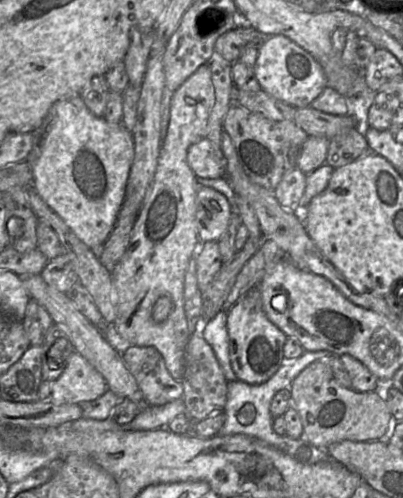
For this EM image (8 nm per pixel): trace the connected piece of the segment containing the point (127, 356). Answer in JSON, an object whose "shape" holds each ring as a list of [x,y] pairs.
{"shape":[[[130,346],[123,354],[123,361],[133,375],[147,404],[161,406],[183,397],[181,381],[175,380],[168,371],[162,354],[152,346]]]}

